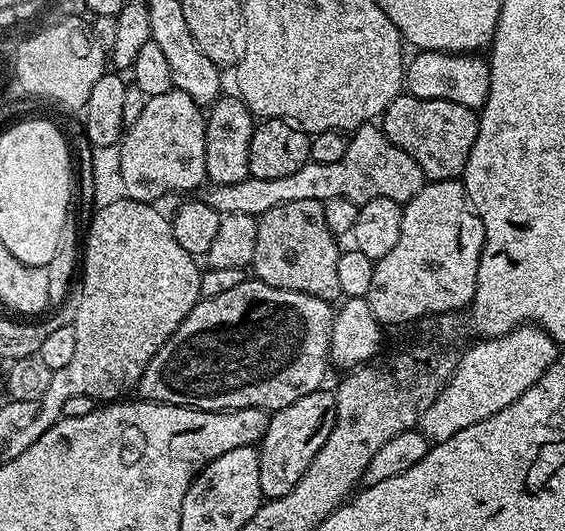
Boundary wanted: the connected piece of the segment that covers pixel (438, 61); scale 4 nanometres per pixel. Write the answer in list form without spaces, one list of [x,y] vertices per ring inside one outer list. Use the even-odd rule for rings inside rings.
[[[427,49],[415,52],[413,55],[415,57],[411,61],[409,58],[408,64],[404,69],[404,89],[409,96],[419,97],[420,99],[444,99],[448,103],[460,103],[469,109],[481,111],[488,99],[488,91],[490,90],[490,62],[485,56],[475,55],[473,53],[441,53],[440,51],[428,51]]]

